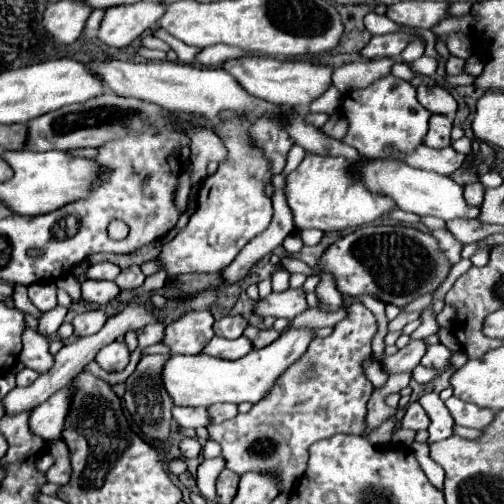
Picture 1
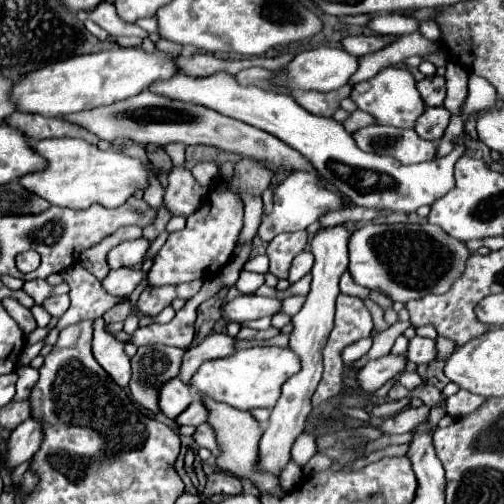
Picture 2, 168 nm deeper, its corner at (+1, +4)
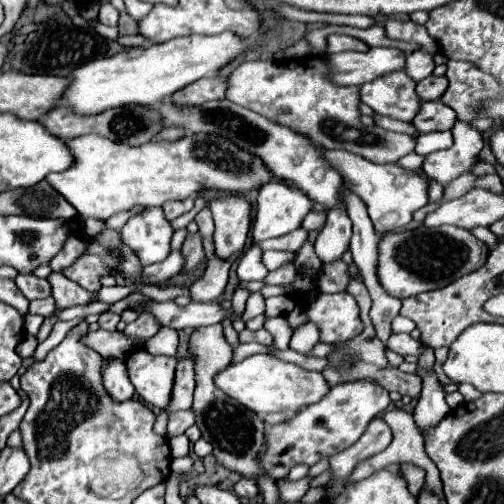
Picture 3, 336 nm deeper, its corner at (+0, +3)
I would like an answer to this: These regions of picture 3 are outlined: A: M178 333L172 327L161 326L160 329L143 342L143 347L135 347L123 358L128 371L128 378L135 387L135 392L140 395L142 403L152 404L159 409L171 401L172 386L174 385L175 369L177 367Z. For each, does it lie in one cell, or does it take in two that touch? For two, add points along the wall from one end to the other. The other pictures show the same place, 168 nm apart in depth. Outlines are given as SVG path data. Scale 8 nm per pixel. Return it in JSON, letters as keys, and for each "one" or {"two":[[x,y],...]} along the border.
{"A":{"two":[[143,347],[154,354],[174,356]]}}

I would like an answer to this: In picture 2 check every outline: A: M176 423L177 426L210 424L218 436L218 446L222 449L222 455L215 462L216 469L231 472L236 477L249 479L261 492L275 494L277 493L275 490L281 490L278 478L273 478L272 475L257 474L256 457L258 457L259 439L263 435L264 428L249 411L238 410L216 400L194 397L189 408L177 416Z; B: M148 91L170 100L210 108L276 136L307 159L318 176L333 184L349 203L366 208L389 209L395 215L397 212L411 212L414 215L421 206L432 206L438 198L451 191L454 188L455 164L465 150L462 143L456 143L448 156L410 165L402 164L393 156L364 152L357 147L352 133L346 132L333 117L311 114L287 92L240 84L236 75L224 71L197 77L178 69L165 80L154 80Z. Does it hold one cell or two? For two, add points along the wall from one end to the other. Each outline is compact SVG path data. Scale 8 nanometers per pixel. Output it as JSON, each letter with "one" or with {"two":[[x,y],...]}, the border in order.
{"A":{"two":[[200,397],[209,413],[206,419],[207,422]]},"B":"one"}

